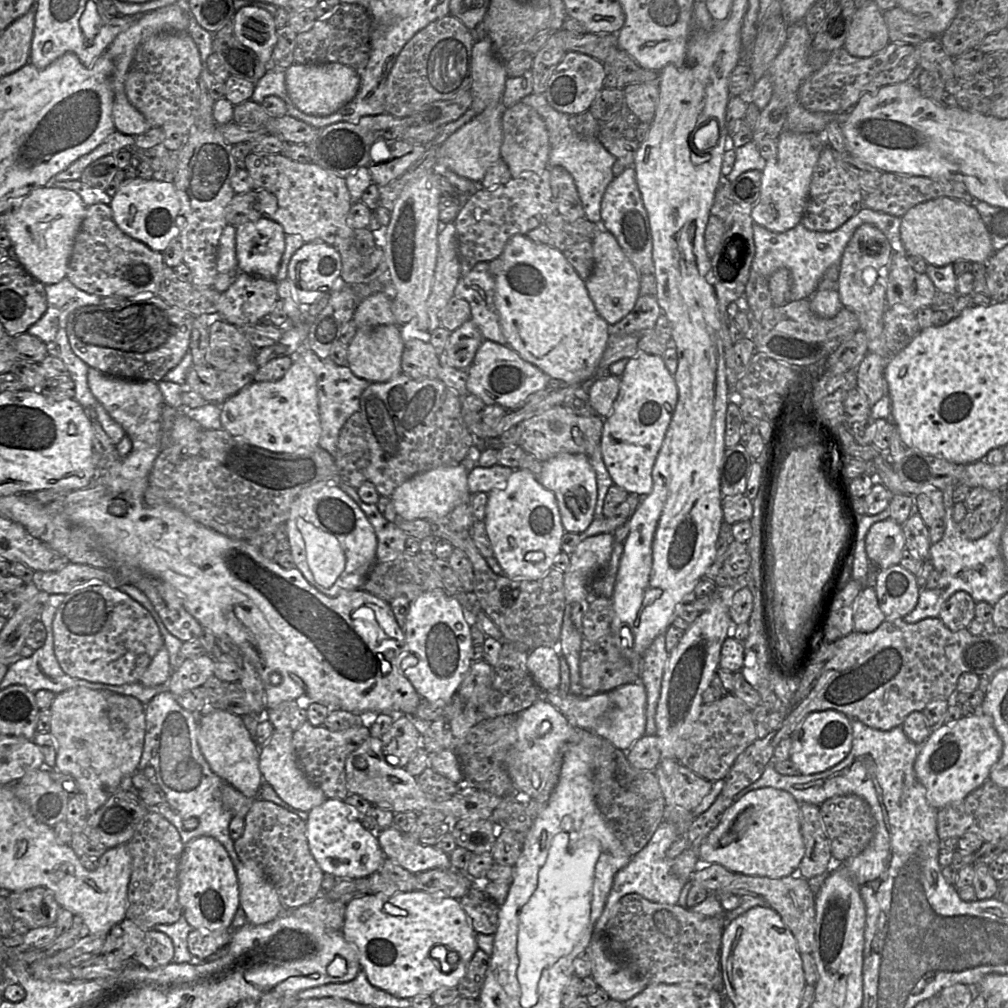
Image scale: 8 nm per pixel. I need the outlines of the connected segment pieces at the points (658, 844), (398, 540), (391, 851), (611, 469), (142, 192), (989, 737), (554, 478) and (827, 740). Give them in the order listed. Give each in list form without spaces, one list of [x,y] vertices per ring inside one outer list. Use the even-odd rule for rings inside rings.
[[[663,820],[646,846],[631,857],[627,866],[615,874],[612,889],[606,900],[604,910],[595,924],[594,937],[602,936],[605,932],[606,924],[615,914],[615,905],[625,895],[637,893],[651,902],[669,905],[676,905],[678,903],[682,888],[688,881],[679,878],[672,872],[673,860],[666,856],[667,850],[678,836],[678,827],[670,821]]]
[[[342,482],[338,487],[357,503],[372,525],[377,537],[376,562],[386,562],[402,554],[405,550],[405,541],[409,536],[393,522],[388,521],[376,504],[363,502],[356,488]]]
[[[394,825],[376,834],[385,857],[414,874],[436,868],[454,869],[449,854],[436,846],[420,844]]]
[[[643,354],[628,360],[618,396],[603,422],[602,458],[613,483],[629,494],[645,497],[653,487],[652,469],[678,402],[678,387],[663,358]]]
[[[160,178],[153,179],[125,179],[120,184],[118,191],[112,197],[110,202],[113,220],[117,227],[131,238],[142,242],[151,250],[161,252],[168,247],[170,242],[178,238],[180,230],[178,228],[178,213],[180,211],[180,202],[172,182]]]
[[[977,712],[971,717],[961,717],[956,722],[938,725],[931,729],[931,734],[920,746],[914,763],[914,770],[916,777],[925,789],[928,803],[935,809],[942,809],[962,800],[989,779],[992,767],[1002,754],[1003,742],[993,725],[991,717],[981,712]]]
[[[562,453],[543,462],[538,481],[554,493],[563,528],[567,532],[581,534],[584,532],[595,515],[597,502],[597,481],[589,457],[584,454]]]
[[[824,710],[809,714],[798,729],[789,737],[792,745],[789,760],[800,775],[824,772],[844,760],[852,748],[852,720],[835,710]]]

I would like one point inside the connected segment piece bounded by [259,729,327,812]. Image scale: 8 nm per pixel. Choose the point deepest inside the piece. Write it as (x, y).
(278, 765)

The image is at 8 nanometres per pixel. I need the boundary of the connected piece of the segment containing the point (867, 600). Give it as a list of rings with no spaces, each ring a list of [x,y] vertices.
[[[865,586],[854,601],[854,631],[873,632],[885,620],[886,616],[879,607],[874,587]]]

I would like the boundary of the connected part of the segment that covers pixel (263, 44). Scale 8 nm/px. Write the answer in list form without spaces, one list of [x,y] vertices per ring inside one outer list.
[[[243,6],[235,12],[233,21],[233,35],[239,42],[253,50],[264,64],[271,64],[277,42],[273,15],[258,7]]]

